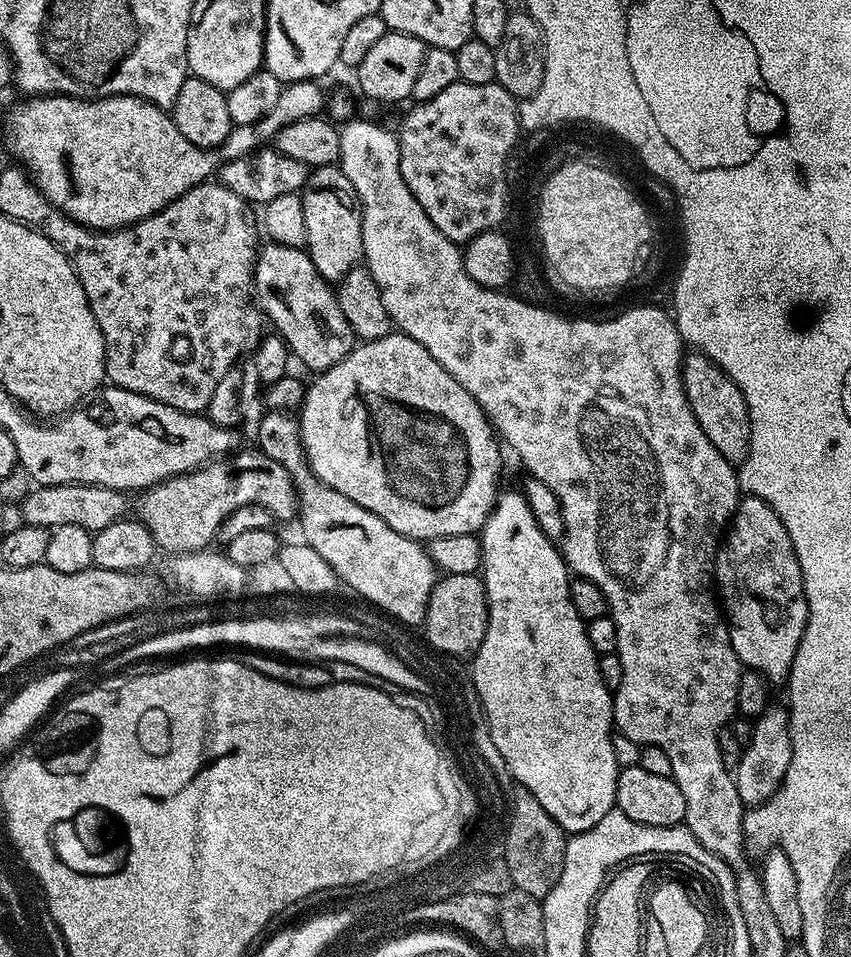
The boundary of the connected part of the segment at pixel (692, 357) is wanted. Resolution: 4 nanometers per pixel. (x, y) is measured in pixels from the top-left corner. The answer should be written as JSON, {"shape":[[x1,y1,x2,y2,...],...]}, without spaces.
{"shape":[[695,350,685,355,684,369,680,373,690,410,694,410,694,418,698,418,698,426,702,426,714,450,734,466,743,464,750,450,750,414,742,390,734,386,731,378,713,360]]}

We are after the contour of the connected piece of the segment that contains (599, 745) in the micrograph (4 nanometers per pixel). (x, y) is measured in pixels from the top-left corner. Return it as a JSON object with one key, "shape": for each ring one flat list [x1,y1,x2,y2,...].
{"shape":[[504,490,499,493,496,505,492,508,492,513,488,515,488,520,479,533,479,538,484,559,482,579,488,595,488,625,486,626,486,634,482,638,482,646,471,657,470,671,472,683,480,696,483,715,488,721,490,738,493,739,494,746,498,748,502,758,505,759,510,774,517,783,526,786,528,793,538,800,539,805,550,814,551,818,554,818,558,826,564,828,568,834,585,832,598,826,598,822,602,822,602,818,606,818,606,814,616,808,616,787,621,767,614,758,614,746,612,745,614,735,613,693,602,682,600,661,596,651,590,646,586,622,580,617,572,601,570,569,564,563,561,549,550,538,546,538,546,534,542,534,542,526,538,526,538,522,534,520,534,510,530,510,523,491,507,492]]}

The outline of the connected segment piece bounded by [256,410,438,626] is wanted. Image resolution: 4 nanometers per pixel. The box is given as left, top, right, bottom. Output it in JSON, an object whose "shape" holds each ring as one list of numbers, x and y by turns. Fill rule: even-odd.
{"shape":[[265,411,256,428,259,451,266,453,278,466,283,466,296,487,298,521,304,531,303,543,308,544,336,572,341,585,353,588,369,605,400,620,404,625,424,623,426,606,438,579,438,569,432,563,427,547,421,541,390,530,378,514,370,514,358,502,350,502,346,494,338,494,312,473,304,443,300,437,300,422,292,412]]}

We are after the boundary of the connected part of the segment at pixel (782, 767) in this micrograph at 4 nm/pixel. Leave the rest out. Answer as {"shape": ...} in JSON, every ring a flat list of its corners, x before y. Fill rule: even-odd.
{"shape":[[770,706,761,716,755,717,751,732,743,745,740,761,734,770,738,798,742,798,744,805,765,804,778,791,784,782,784,775,790,766,791,757,792,739,790,738,787,707]]}

